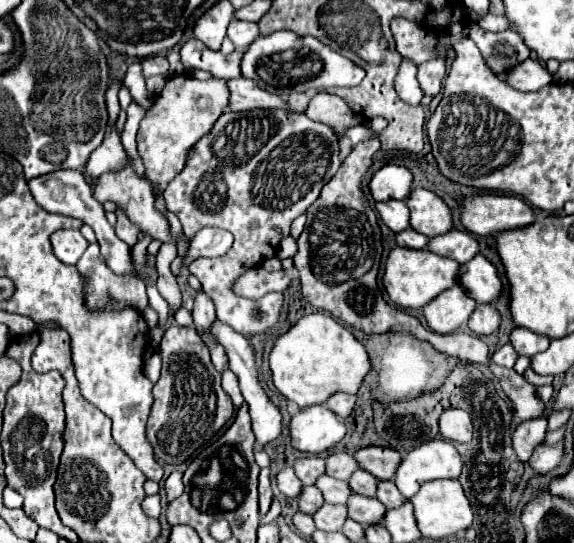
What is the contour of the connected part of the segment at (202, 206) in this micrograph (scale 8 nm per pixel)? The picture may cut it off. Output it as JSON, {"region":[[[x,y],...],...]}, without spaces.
{"region":[[[276,109],[224,111],[216,121],[216,127],[212,127],[212,131],[192,147],[188,155],[188,165],[164,189],[164,201],[166,201],[166,209],[180,219],[182,231],[190,239],[202,227],[222,227],[234,235],[234,245],[226,255],[214,261],[196,259],[188,267],[190,273],[200,279],[204,293],[214,301],[216,317],[222,323],[230,325],[234,331],[242,335],[254,335],[254,333],[266,331],[278,321],[278,313],[281,312],[284,301],[282,293],[268,293],[262,299],[252,301],[252,299],[236,297],[230,291],[230,287],[244,271],[260,265],[264,257],[270,259],[276,253],[280,239],[288,235],[290,223],[318,199],[320,189],[332,179],[340,163],[342,163],[340,147],[338,147],[338,137],[334,129],[330,129],[324,123],[316,123],[308,119],[304,113],[302,115],[280,113]]]}

